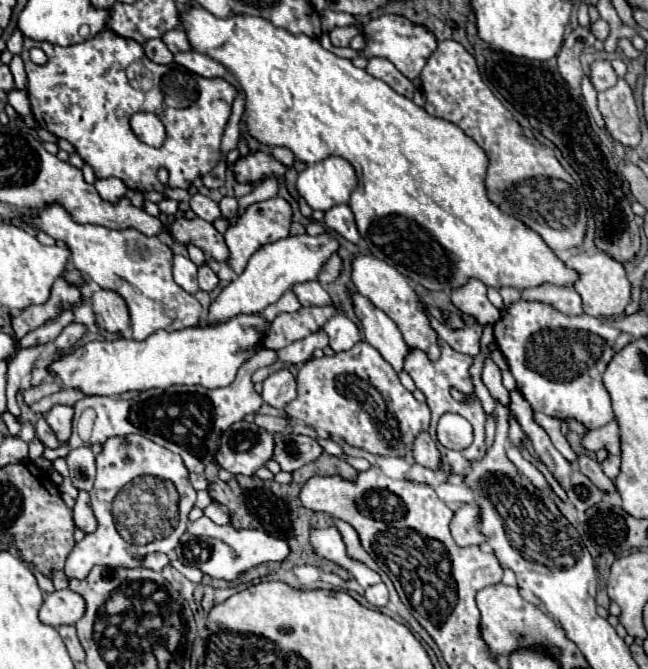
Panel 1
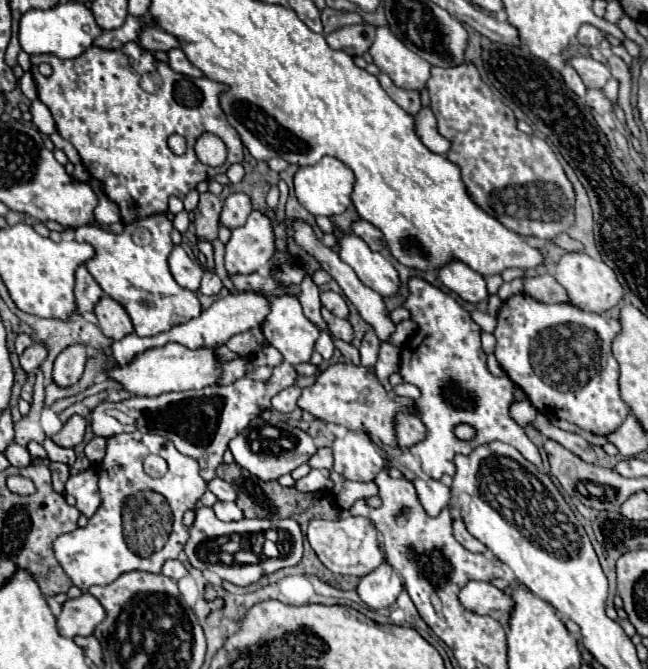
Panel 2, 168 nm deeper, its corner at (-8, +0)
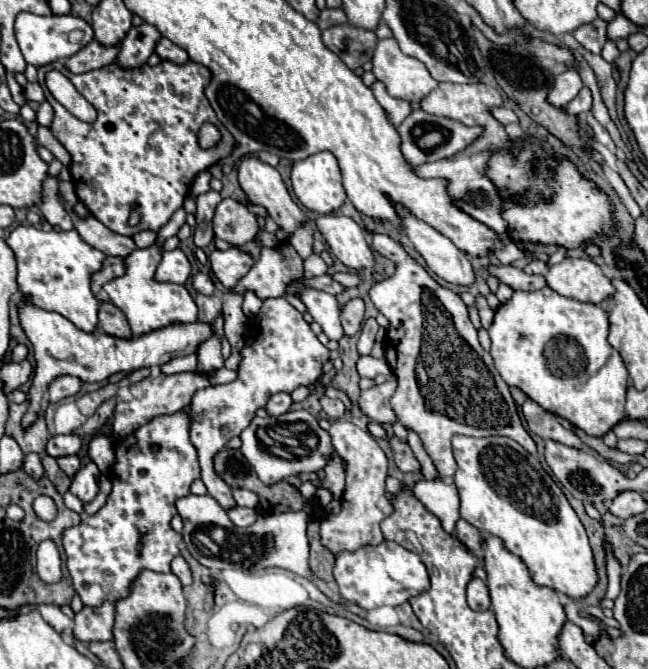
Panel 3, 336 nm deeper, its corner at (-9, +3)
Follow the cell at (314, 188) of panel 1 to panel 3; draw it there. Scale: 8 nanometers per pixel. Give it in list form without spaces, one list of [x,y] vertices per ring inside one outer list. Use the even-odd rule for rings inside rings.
[[[321,151],[295,161],[291,169],[293,193],[309,211],[317,215],[333,213],[345,203],[341,171],[331,151]]]

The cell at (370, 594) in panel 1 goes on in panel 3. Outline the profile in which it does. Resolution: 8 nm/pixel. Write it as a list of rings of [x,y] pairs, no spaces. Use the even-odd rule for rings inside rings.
[[[381,541],[379,545],[365,545],[357,551],[337,553],[333,577],[341,597],[357,603],[361,609],[377,609],[383,605],[399,607],[411,597],[425,593],[429,587],[429,575],[421,559],[393,541]]]

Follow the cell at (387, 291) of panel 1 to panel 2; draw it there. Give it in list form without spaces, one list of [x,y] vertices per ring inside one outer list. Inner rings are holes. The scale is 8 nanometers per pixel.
[[[344,234],[338,256],[356,272],[362,284],[372,288],[380,296],[388,298],[398,294],[400,278],[396,268],[380,252],[372,252],[362,238],[354,234]]]

